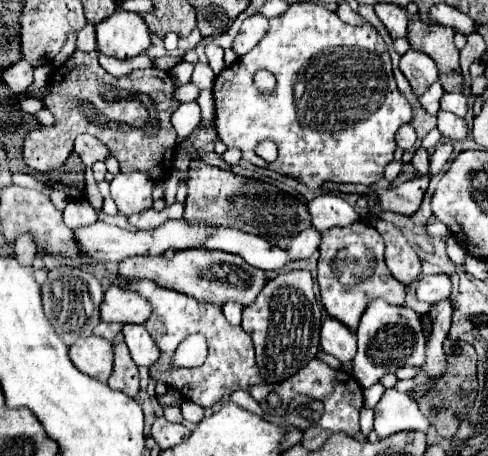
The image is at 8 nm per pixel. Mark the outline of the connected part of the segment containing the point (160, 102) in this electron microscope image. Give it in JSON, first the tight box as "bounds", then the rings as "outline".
{"bounds":[24,52,178,180],"outline":[[[74,52],[60,68],[54,70],[48,94],[42,98],[44,106],[54,114],[54,126],[40,126],[40,130],[28,132],[24,138],[24,162],[36,172],[50,172],[64,166],[74,148],[74,140],[82,132],[90,132],[108,146],[112,156],[120,164],[120,172],[144,172],[152,180],[164,180],[172,168],[176,152],[176,132],[170,124],[170,116],[176,112],[178,102],[172,98],[174,82],[168,72],[158,68],[134,70],[128,76],[114,78],[98,64],[98,52]]]}

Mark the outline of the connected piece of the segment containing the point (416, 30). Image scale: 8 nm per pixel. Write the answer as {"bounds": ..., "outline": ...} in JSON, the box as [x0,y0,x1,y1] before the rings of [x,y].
{"bounds":[406,20,462,92],"outline":[[[410,20],[406,38],[412,50],[420,50],[436,62],[442,88],[446,92],[460,92],[462,72],[458,64],[458,48],[452,42],[454,30],[440,24],[424,24],[422,20]]]}

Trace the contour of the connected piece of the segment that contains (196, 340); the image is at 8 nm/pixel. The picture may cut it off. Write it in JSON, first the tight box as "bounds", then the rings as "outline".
{"bounds":[170,334,208,368],"outline":[[[192,334],[186,340],[180,342],[180,346],[176,348],[170,366],[172,368],[194,368],[194,366],[202,366],[204,360],[208,356],[208,346],[206,346],[206,338],[202,334]]]}

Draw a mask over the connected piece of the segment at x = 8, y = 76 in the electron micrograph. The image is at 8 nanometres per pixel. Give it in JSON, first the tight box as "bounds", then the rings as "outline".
{"bounds":[2,60,34,94],"outline":[[[18,60],[16,64],[2,70],[2,78],[12,88],[14,94],[24,94],[34,80],[34,67],[24,60]]]}

